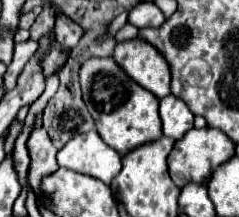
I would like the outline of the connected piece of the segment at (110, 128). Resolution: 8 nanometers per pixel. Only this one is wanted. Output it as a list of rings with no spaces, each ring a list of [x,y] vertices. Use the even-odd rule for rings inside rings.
[[[112,56],[88,58],[86,62],[82,62],[78,76],[84,104],[96,122],[100,138],[120,156],[162,136],[160,116],[156,112],[158,98],[152,92],[144,90],[140,84],[136,84],[130,76],[126,76]]]

